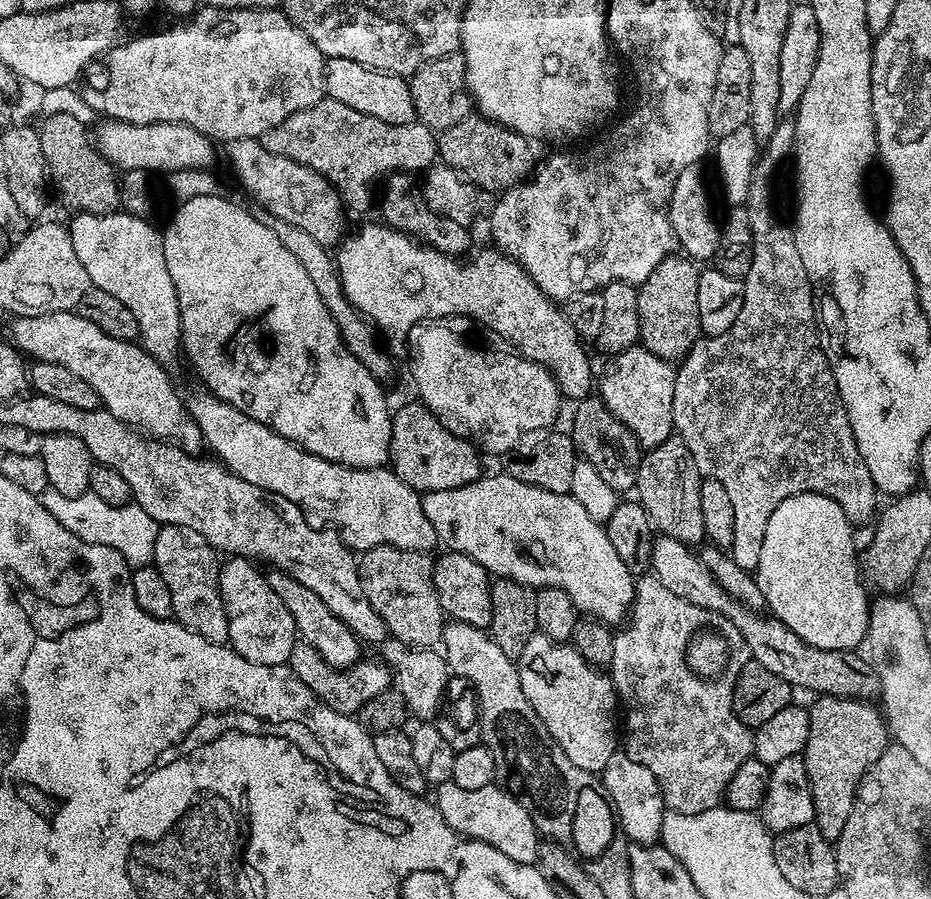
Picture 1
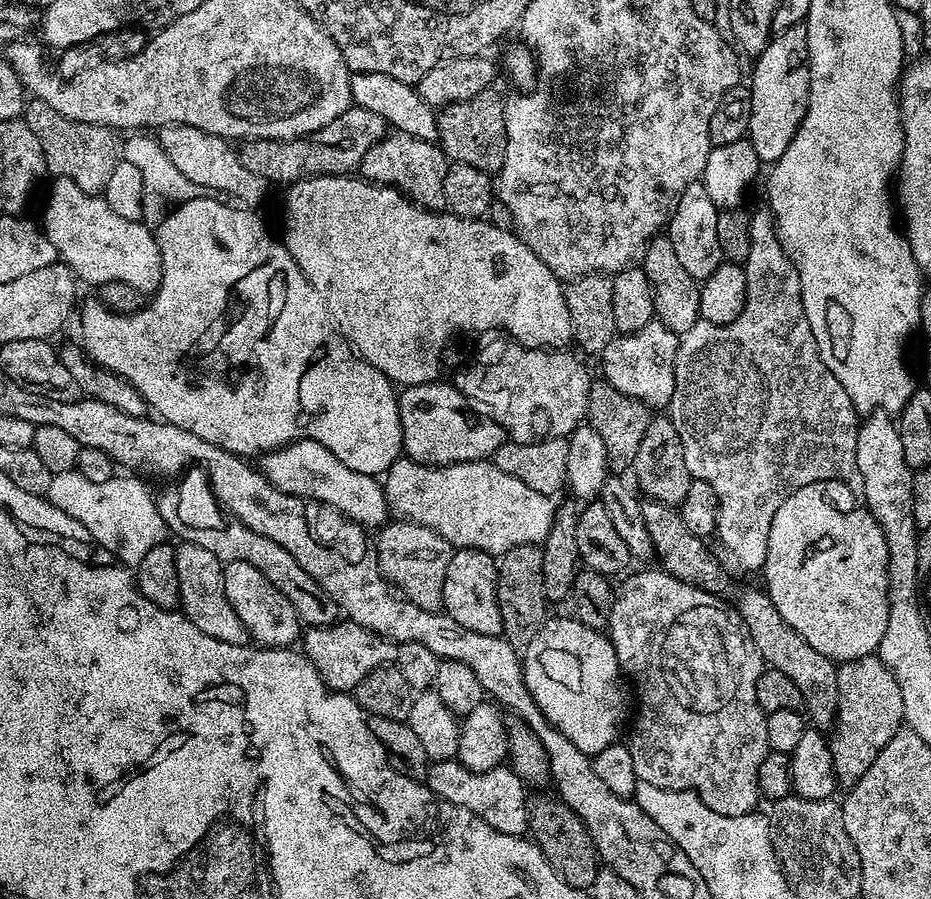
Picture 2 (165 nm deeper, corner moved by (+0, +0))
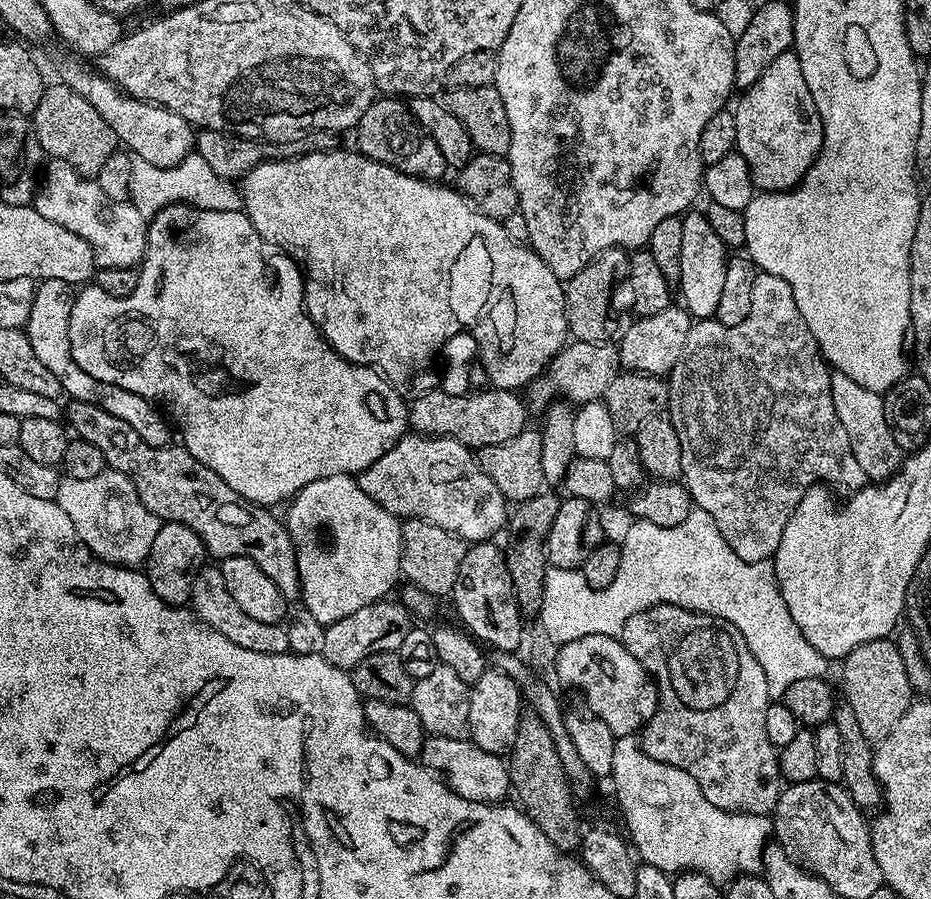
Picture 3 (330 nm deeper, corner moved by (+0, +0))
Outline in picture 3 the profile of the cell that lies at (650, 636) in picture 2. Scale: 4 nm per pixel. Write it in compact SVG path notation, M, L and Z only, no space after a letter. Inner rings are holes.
M656 604L624 623L622 639L630 654L652 675L660 694L654 718L648 720L638 736L644 753L654 762L686 770L698 782L704 797L722 810L759 816L775 813L782 791L780 757L770 738L766 738L766 710L770 703L766 674L762 674L758 658L750 654L746 638L738 634L735 626L715 616L673 604Z

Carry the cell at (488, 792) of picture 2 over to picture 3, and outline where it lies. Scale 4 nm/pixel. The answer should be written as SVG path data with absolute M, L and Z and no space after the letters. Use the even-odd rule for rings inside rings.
M428 736L420 751L420 756L422 757L422 763L425 768L437 774L442 774L442 779L448 788L454 790L454 794L458 794L462 798L470 798L470 802L499 804L509 799L507 796L510 796L512 783L508 777L508 765L505 757L495 756L486 750L482 750L482 746L478 746L470 738L467 740L459 740L458 738Z

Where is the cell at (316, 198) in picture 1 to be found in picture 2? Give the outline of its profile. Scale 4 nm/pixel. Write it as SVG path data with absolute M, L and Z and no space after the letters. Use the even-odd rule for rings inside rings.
M185 124L167 125L158 134L159 145L182 175L203 190L238 199L241 205L256 208L266 196L270 182L242 166L239 153L231 143L214 134Z

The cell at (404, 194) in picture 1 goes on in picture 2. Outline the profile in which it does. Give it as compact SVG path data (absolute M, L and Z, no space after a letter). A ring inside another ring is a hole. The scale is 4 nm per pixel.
M392 130L381 140L374 142L370 150L366 150L366 158L362 158L358 172L363 179L374 184L382 184L385 188L397 188L412 203L419 204L422 208L440 210L445 207L444 183L449 163L439 143Z

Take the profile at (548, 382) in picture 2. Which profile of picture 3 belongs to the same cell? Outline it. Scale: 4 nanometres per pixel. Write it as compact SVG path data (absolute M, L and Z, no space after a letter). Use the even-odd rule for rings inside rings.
M581 340L565 343L560 353L548 365L546 374L541 375L531 385L533 404L531 407L547 409L553 401L560 397L576 406L591 400L599 400L603 397L606 386L610 386L610 382L616 377L619 368L620 358L613 345L582 342Z

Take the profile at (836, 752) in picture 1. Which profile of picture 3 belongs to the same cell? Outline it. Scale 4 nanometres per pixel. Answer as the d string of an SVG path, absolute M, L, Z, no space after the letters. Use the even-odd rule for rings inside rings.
M891 639L875 640L858 646L850 655L843 657L844 696L843 699L858 717L862 734L873 742L879 742L894 730L894 725L914 702L914 689L906 674L906 662L902 662L899 647Z

